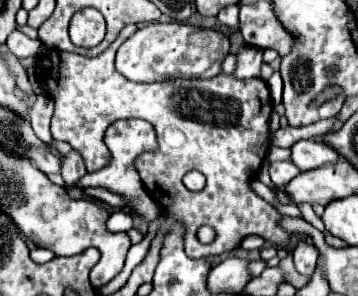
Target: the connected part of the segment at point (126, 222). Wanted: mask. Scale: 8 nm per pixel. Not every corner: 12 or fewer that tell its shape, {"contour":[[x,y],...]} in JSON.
{"contour":[[116,211],[108,219],[112,233],[130,231],[134,227],[132,215]]}

